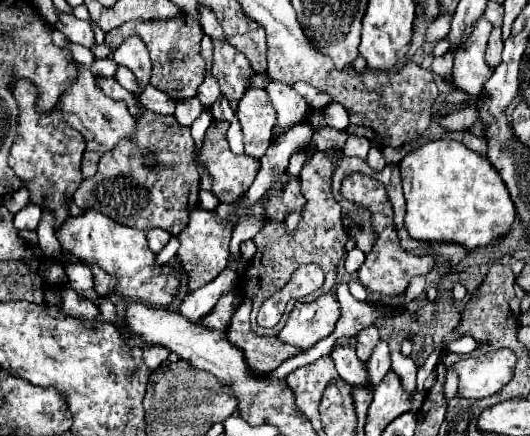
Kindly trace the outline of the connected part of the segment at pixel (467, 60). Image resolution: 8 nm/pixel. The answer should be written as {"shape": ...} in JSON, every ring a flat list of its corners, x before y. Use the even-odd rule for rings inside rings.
{"shape":[[480,17,474,25,472,37,468,39,466,47,460,49,454,59,452,81,458,89,470,93,472,97,476,97,482,91,484,83,494,73,494,67,490,67,484,59,490,31,492,31,492,23,486,21,484,17]]}

